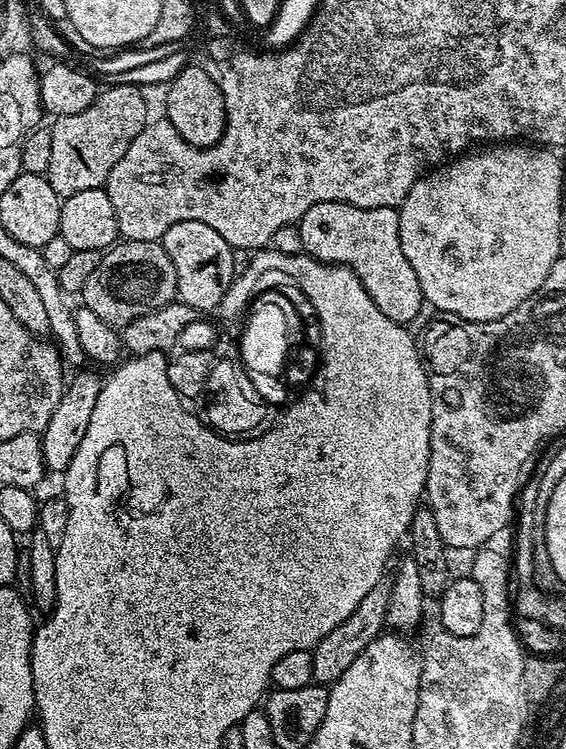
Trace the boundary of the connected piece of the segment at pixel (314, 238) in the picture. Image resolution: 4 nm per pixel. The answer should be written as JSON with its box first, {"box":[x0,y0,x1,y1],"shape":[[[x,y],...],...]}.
{"box":[298,202,426,326],"shape":[[[318,202],[298,221],[304,252],[324,264],[345,264],[366,286],[374,306],[394,322],[405,326],[426,308],[418,274],[402,254],[398,238],[399,211],[394,208],[359,208],[342,202]]]}

